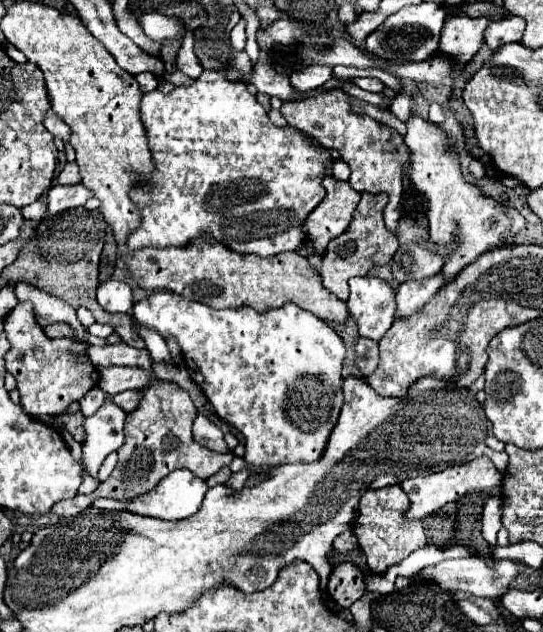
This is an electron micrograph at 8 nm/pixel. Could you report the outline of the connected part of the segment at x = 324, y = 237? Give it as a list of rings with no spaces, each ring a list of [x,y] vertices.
[[[329,178],[323,184],[327,188],[327,196],[307,216],[303,226],[303,230],[309,230],[309,242],[315,246],[317,254],[323,254],[327,244],[347,230],[361,198],[349,182]]]

